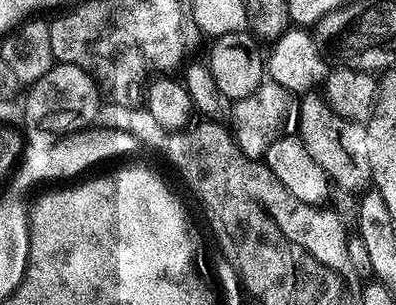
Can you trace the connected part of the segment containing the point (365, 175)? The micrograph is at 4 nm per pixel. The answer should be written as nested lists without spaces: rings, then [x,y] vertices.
[[[307,93],[299,99],[297,136],[304,143],[309,157],[313,157],[317,165],[321,165],[334,186],[346,191],[362,192],[371,183],[367,128],[362,123],[349,121],[337,114],[322,94],[315,94]]]

